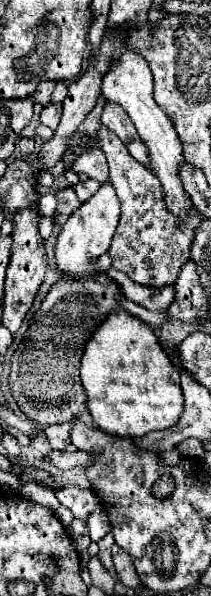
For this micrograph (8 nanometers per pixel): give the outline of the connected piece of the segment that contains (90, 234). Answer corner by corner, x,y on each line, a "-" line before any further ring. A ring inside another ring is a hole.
104,183
96,195
92,195
86,203
82,203
82,207
76,213
68,217
56,239
54,267
60,271
60,275
68,279
102,275
102,269
98,269
94,263
102,253
108,253
118,219
120,219
120,201
116,197
114,187
110,183

